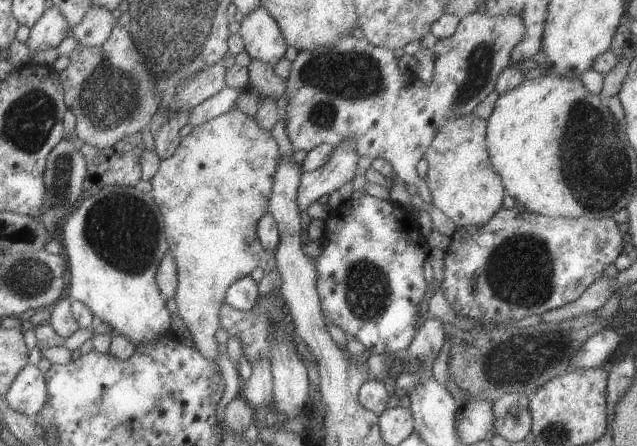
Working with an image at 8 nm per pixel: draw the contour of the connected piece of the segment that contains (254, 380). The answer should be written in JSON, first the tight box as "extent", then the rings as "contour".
{"extent":[243,359,272,411],"contour":[[[267,359],[253,362],[250,378],[244,382],[243,396],[253,409],[265,408],[270,411],[272,404],[272,372]]]}

